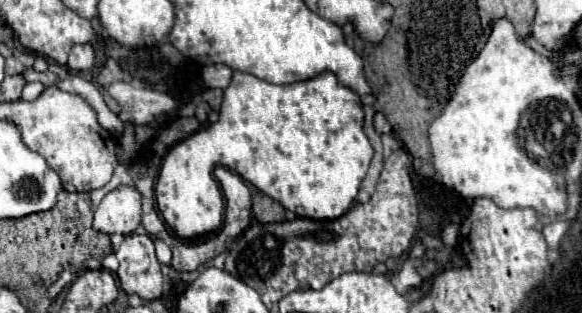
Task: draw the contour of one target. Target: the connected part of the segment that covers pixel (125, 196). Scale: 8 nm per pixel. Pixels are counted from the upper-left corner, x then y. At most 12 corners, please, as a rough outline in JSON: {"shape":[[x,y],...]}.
{"shape":[[120,185],[94,213],[94,229],[130,235],[142,219],[142,195]]}

